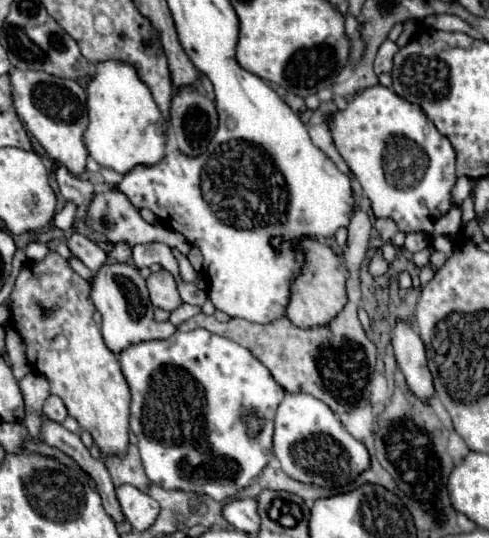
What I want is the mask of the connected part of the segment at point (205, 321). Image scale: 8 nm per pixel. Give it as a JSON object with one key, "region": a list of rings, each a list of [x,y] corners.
{"region":[[[355,194],[355,200],[357,208],[349,224],[347,248],[343,248],[343,266],[347,268],[347,304],[329,324],[315,328],[299,328],[291,324],[287,316],[281,316],[279,320],[269,324],[255,324],[243,318],[231,318],[229,322],[223,324],[215,316],[207,316],[201,312],[185,320],[177,328],[187,332],[199,326],[207,328],[213,334],[229,338],[251,350],[251,354],[269,368],[277,384],[281,384],[287,392],[307,392],[323,400],[335,414],[347,412],[357,400],[363,398],[365,388],[369,384],[369,376],[375,372],[375,356],[377,356],[375,344],[369,340],[357,318],[357,304],[361,298],[359,268],[369,248],[371,222],[369,216],[359,206],[359,194]]]}

